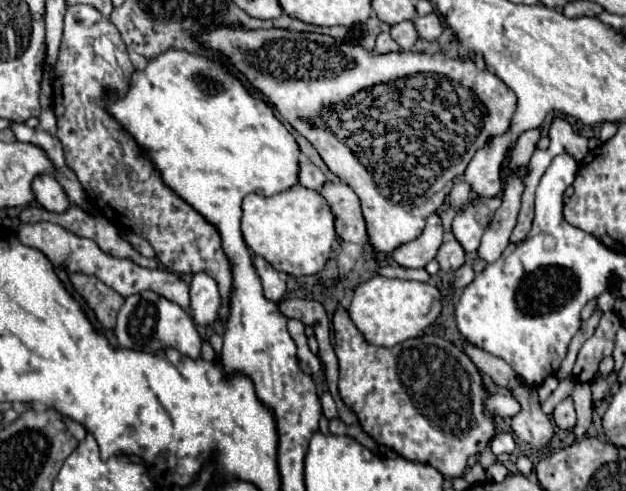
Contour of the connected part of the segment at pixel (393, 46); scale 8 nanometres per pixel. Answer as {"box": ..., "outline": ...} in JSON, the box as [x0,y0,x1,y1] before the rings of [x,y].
{"box":[374,31,400,53],"outline":[[[384,31],[384,33],[378,35],[378,39],[376,39],[376,47],[374,47],[374,49],[380,51],[380,53],[388,53],[388,51],[398,51],[400,47],[398,47],[398,43],[390,37],[390,33]]]}

